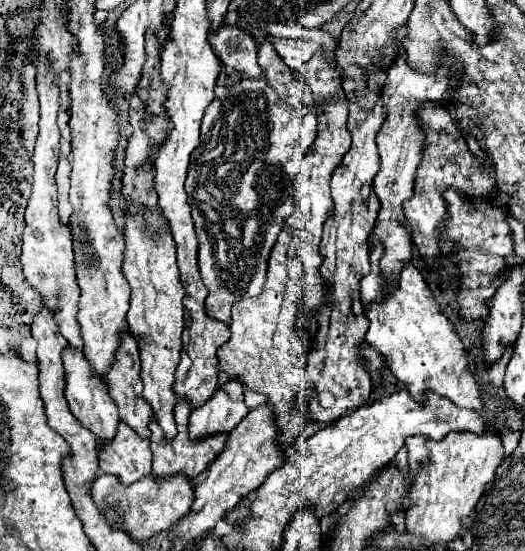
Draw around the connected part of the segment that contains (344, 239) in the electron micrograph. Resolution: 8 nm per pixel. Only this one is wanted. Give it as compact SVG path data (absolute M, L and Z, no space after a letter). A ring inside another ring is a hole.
M349 103L349 132L353 135L353 145L347 151L343 165L331 177L331 199L333 207L329 219L325 221L325 233L319 247L323 255L321 277L331 285L325 307L317 313L319 331L313 339L307 363L307 383L313 385L313 393L309 399L309 419L321 423L331 423L353 409L365 405L371 395L371 379L363 361L359 357L359 345L365 341L367 333L367 317L363 315L363 305L359 299L359 281L369 273L369 235L373 231L379 199L373 191L373 177L379 171L379 155L375 145L375 135L385 119L385 109L381 103L375 105L373 111L361 109L359 105ZM321 391L331 391L335 395L335 403L325 409L319 405L317 395Z

